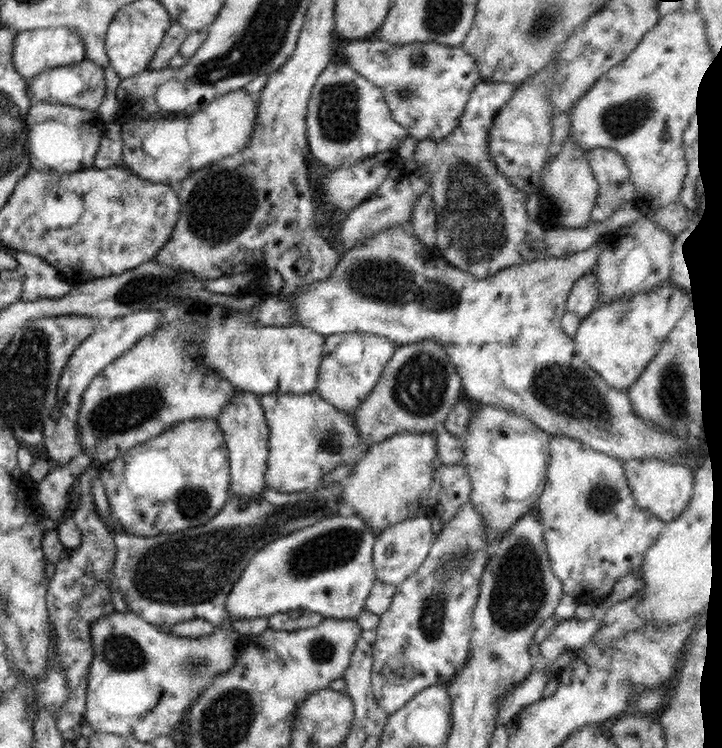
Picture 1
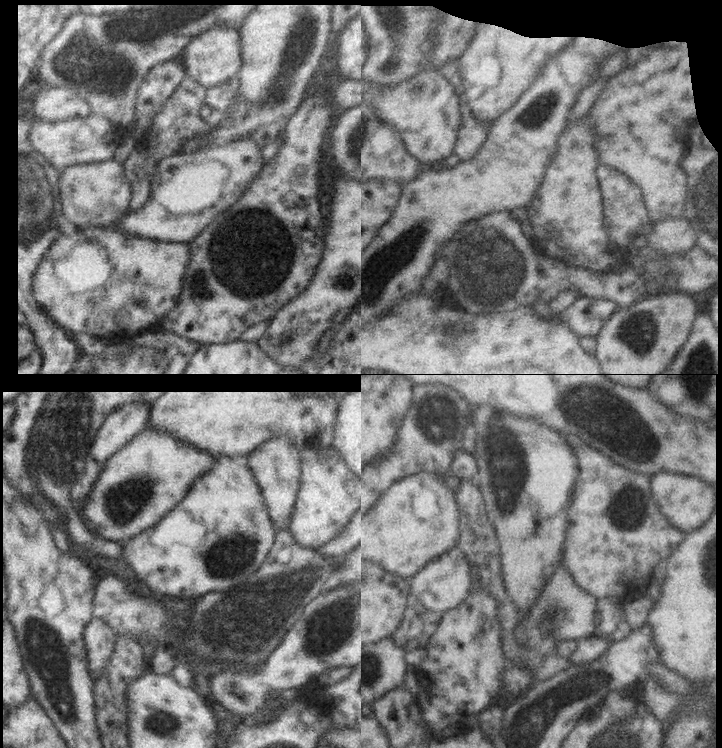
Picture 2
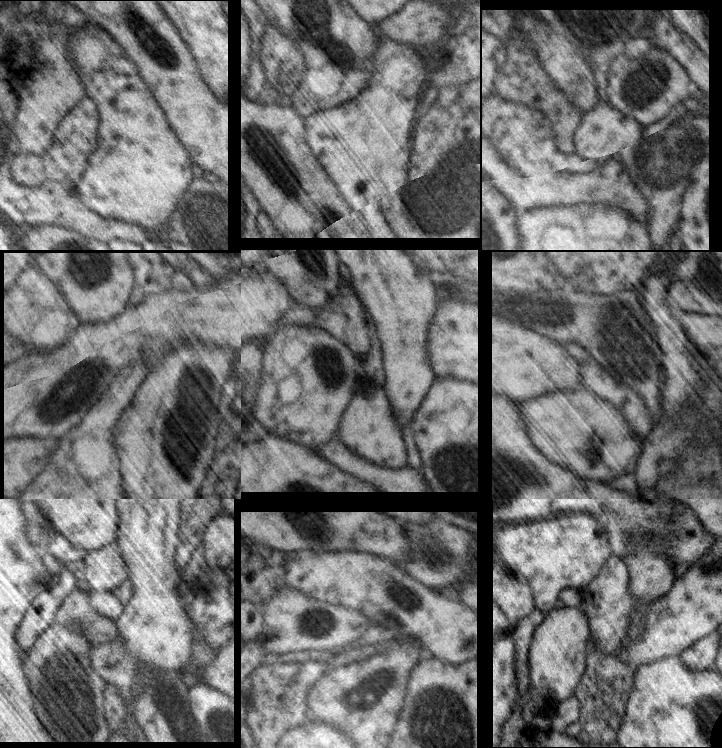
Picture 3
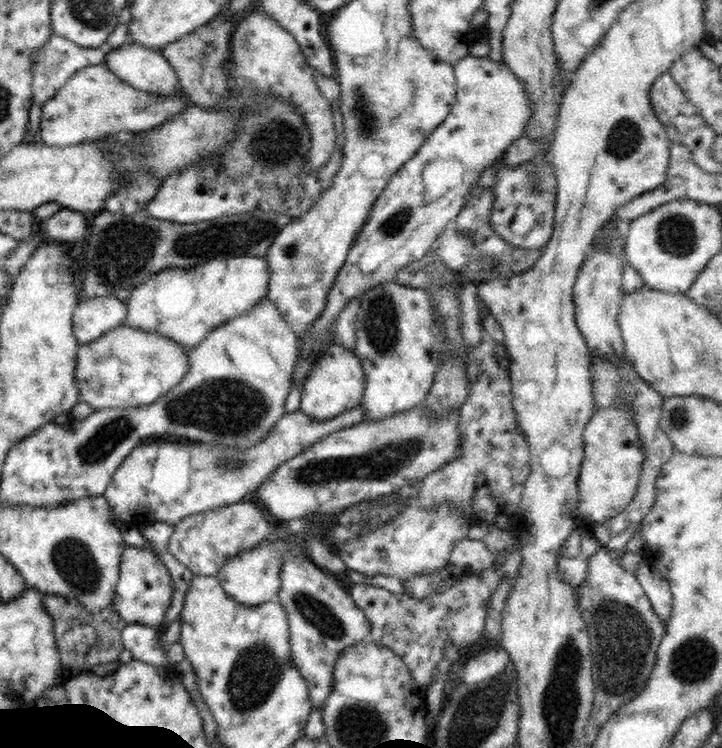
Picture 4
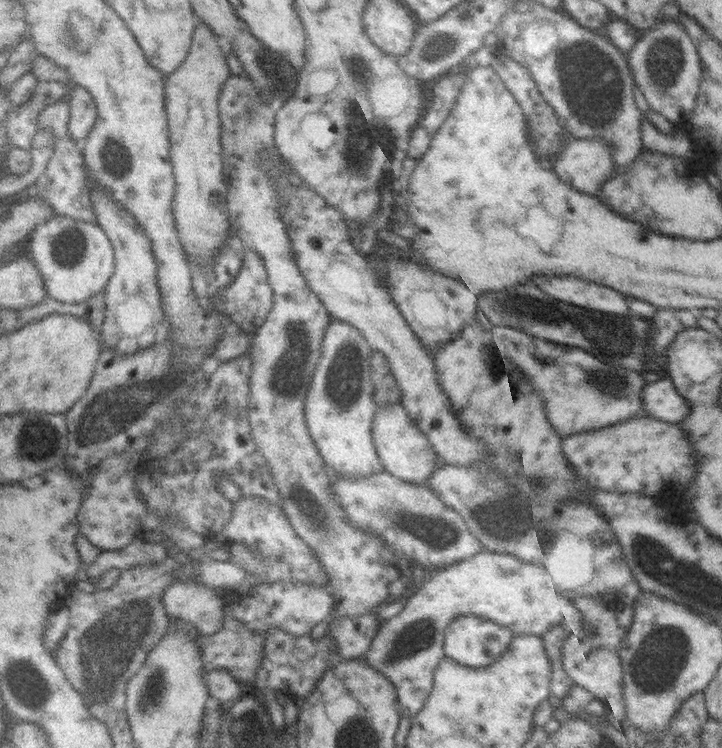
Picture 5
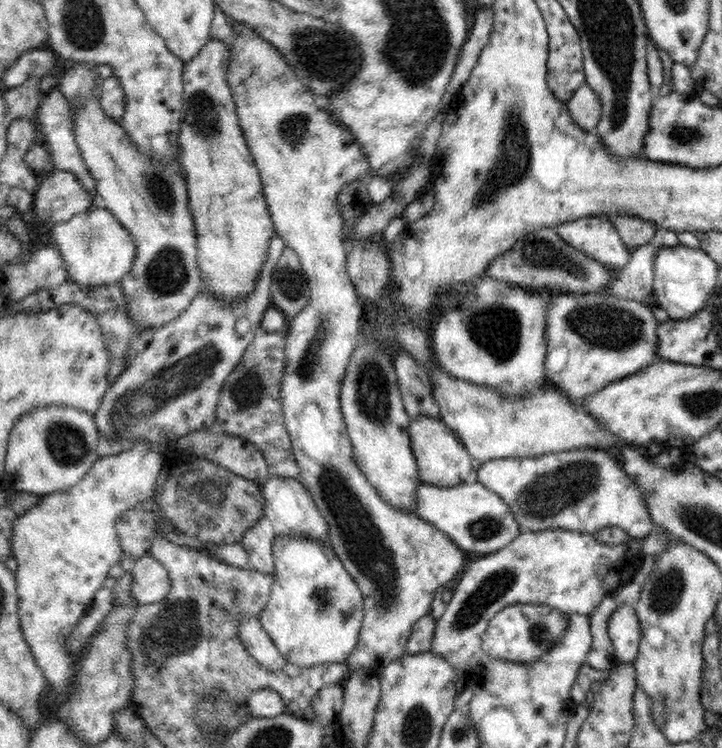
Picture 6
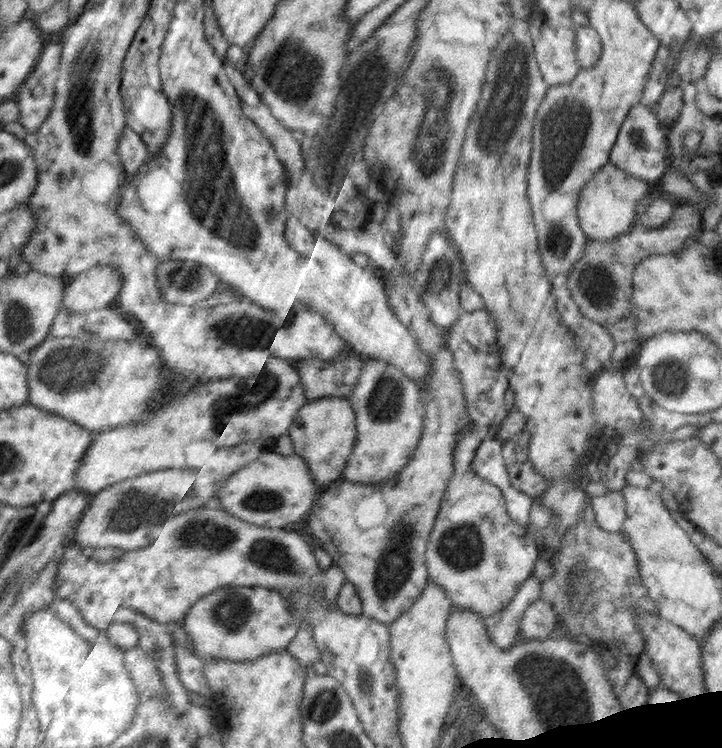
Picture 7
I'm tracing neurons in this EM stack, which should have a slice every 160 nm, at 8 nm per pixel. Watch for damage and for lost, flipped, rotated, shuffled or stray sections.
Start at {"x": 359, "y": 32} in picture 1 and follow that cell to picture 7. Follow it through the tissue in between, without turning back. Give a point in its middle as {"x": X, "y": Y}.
{"x": 243, "y": 2}

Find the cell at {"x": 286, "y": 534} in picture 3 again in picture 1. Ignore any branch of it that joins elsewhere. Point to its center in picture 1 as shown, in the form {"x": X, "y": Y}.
{"x": 392, "y": 483}

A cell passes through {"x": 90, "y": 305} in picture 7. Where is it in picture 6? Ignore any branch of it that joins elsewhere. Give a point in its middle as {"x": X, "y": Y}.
{"x": 594, "y": 237}

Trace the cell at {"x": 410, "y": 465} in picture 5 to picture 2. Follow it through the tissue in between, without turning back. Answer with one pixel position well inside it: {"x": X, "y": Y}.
{"x": 323, "y": 507}

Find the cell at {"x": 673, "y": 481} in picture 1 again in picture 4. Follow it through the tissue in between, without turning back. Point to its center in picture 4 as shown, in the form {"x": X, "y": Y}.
{"x": 697, "y": 426}

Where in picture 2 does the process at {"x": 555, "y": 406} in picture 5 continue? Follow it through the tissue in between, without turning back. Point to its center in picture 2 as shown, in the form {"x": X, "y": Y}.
{"x": 218, "y": 403}

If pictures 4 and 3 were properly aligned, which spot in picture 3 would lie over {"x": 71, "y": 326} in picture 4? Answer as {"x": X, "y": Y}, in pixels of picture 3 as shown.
{"x": 662, "y": 406}

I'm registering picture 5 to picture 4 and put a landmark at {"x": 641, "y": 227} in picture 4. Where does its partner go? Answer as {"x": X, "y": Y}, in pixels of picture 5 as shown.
{"x": 95, "y": 246}

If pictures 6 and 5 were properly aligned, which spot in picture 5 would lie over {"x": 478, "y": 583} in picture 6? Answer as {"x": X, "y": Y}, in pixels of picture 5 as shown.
{"x": 444, "y": 596}

